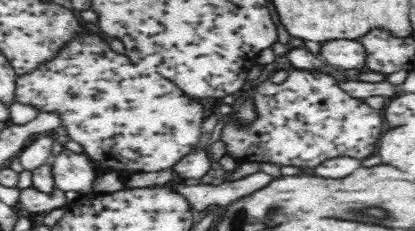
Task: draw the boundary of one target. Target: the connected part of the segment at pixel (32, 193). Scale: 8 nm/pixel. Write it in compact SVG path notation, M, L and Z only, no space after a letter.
M35 186L20 189L17 206L23 207L27 214L63 210L66 205L65 192L57 187L52 192L41 191Z

